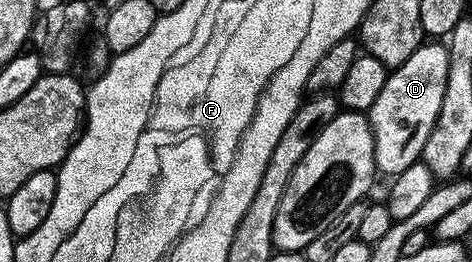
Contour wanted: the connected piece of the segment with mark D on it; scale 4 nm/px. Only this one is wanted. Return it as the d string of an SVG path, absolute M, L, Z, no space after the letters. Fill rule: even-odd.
M431 40L419 46L405 64L394 67L381 88L381 96L373 100L369 121L373 132L375 168L380 175L394 176L405 172L423 157L425 140L433 130L441 100L445 97L445 80L449 76L446 45ZM440 45L440 46L439 46Z

